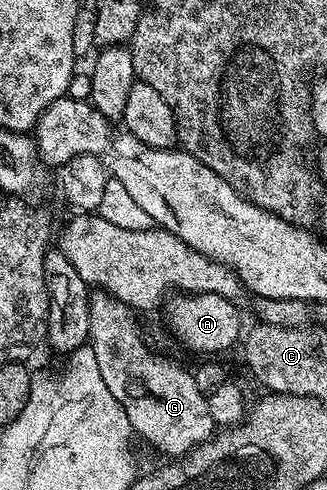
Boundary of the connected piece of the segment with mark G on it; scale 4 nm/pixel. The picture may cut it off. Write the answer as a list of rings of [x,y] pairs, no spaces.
[[[95,290],[90,293],[91,301],[89,302],[89,346],[93,350],[93,355],[97,357],[97,366],[101,370],[101,378],[105,382],[105,386],[109,386],[109,391],[113,393],[113,398],[117,398],[117,402],[121,402],[121,406],[125,410],[125,414],[131,423],[131,431],[136,437],[139,436],[143,440],[148,440],[153,447],[159,452],[164,452],[167,458],[182,458],[192,450],[199,447],[200,444],[206,444],[208,440],[216,435],[217,425],[213,414],[209,414],[209,406],[207,405],[207,397],[201,390],[197,390],[197,383],[194,381],[194,375],[190,371],[186,372],[181,365],[175,360],[170,360],[167,356],[158,356],[149,345],[143,341],[143,332],[139,329],[139,324],[135,321],[137,317],[136,309],[131,308],[125,302],[121,302],[117,298],[113,298],[110,293]]]

